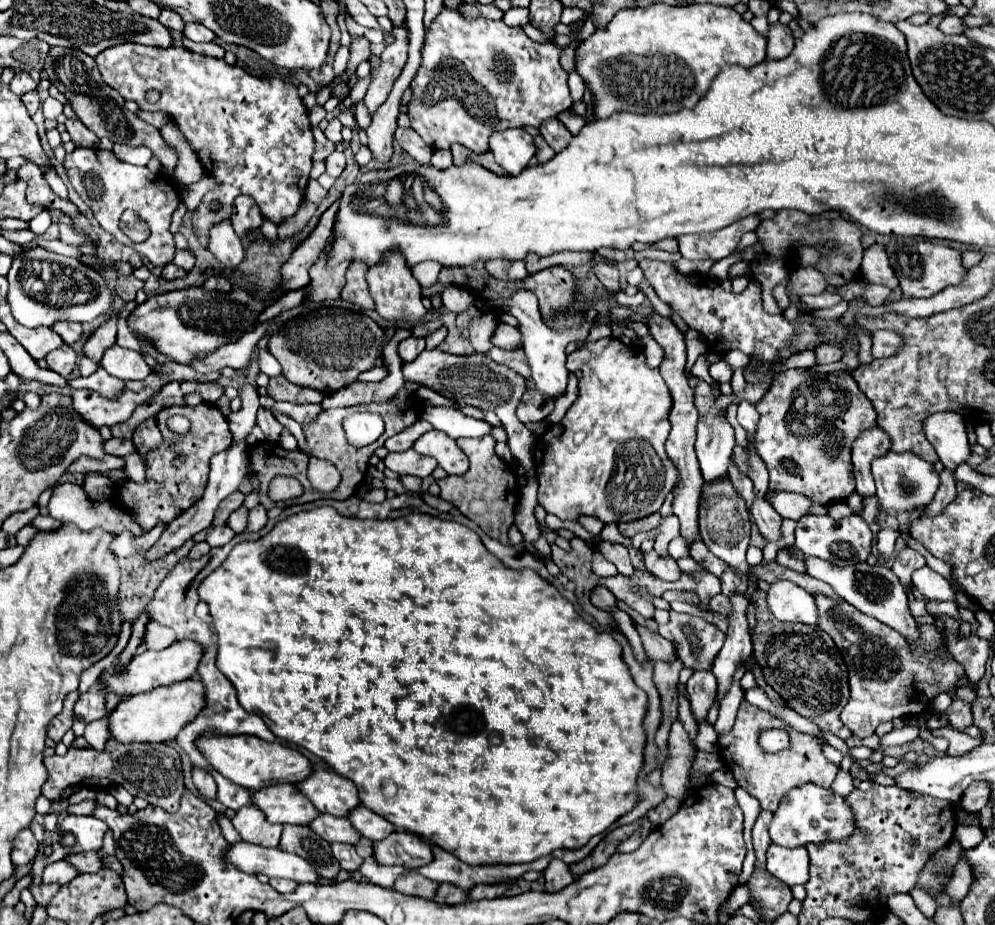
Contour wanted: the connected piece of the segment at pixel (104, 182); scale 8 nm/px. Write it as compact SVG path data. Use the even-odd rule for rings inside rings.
M75 148L71 154L65 156L63 164L73 188L93 210L93 216L103 230L113 234L119 242L135 248L153 266L165 266L173 262L175 242L173 242L173 234L169 232L169 226L171 226L171 216L179 206L179 194L175 184L167 176L151 174L145 166L125 164L113 152L107 152L101 148ZM125 208L137 210L137 214L149 224L151 236L145 242L135 244L121 232L119 218L121 218L121 212L125 212Z

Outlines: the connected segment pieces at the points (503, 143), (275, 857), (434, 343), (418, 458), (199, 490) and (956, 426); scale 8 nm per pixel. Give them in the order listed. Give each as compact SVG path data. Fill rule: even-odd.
M523 128L495 132L489 138L489 146L495 154L495 162L509 176L517 176L519 172L523 172L523 168L527 168L531 158L535 156L533 136Z
M237 842L229 848L227 860L233 862L237 868L241 868L247 874L265 874L269 878L289 878L299 884L317 884L321 876L315 872L315 868L303 860L301 856L293 856L289 852L283 852L281 848L263 848L257 844L247 844L247 842Z
M445 326L437 328L435 332L429 332L429 336L425 338L425 340L427 340L427 350L437 348L437 346L439 346L439 344L445 340L445 336L447 336L447 328L445 328Z
M413 448L405 452L389 452L385 458L385 466L399 476L409 474L409 476L419 476L419 478L429 476L437 468L435 460L417 454Z
M201 402L195 408L189 408L189 406L165 408L163 412L159 412L157 422L159 422L157 426L159 426L165 442L147 454L145 484L135 484L131 480L125 480L123 484L119 484L119 492L117 492L117 496L119 496L117 504L135 516L137 524L143 528L143 532L149 532L159 522L169 524L171 520L175 520L175 516L179 516L179 512L185 512L187 508L191 508L191 504L195 504L195 500L199 500L199 496L203 496L203 492L205 492L211 456L215 456L217 452L223 452L231 446L231 430L229 430L227 418L223 414L219 414L217 406L207 404L207 402ZM173 414L181 414L181 416L189 418L191 428L187 434L179 436L167 428L167 418ZM179 456L185 456L185 462L183 462L183 466L175 468L173 460Z
M957 412L931 414L923 422L923 432L927 440L933 444L947 472L953 472L971 454L965 422Z

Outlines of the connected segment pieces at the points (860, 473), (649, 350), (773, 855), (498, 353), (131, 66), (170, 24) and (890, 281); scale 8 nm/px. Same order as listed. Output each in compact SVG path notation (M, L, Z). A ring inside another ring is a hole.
M879 426L869 428L867 432L861 432L859 440L855 440L851 448L851 456L853 456L853 474L857 482L857 494L861 496L875 494L875 482L871 476L871 460L885 456L889 448L891 448L891 440L887 432L883 432Z
M649 334L641 342L643 342L643 352L647 356L647 364L651 368L659 368L659 364L663 362L663 348L659 348L659 344Z
M771 844L767 850L767 870L777 880L787 886L807 884L809 880L809 856L807 850L801 848L783 848Z
M491 348L491 352L487 352L495 362L513 368L515 372L519 372L523 378L529 380L529 366L527 366L527 358L521 350L501 350L501 348Z
M119 44L115 48L103 50L95 58L95 62L105 84L117 88L117 92L121 92L125 100L137 102L139 110L165 112L185 136L205 172L215 178L217 190L207 192L201 204L193 210L193 232L203 248L207 248L207 236L211 226L231 216L231 202L239 194L251 196L259 204L263 218L271 220L273 224L281 224L283 220L287 220L287 216L295 216L299 204L305 200L305 186L309 180L313 156L311 122L295 84L279 78L256 78L241 70L239 66L229 66L225 60L195 54L183 46L151 48L141 44ZM149 88L157 88L161 92L159 102L145 102L145 92ZM213 200L221 202L221 210L217 214L209 212L209 204Z
M161 10L159 22L161 22L165 28L169 28L169 30L177 30L177 32L183 32L183 28L185 28L185 22L183 22L181 16L175 14L173 10Z
M873 244L865 250L861 274L869 284L883 284L887 288L897 288L897 276L889 266L889 256L881 244Z

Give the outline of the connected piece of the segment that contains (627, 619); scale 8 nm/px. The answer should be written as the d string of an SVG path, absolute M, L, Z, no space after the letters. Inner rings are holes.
M617 608L617 610L611 610L609 614L611 614L613 620L617 622L619 630L629 638L629 642L631 642L631 646L633 646L633 650L635 650L635 656L647 660L647 656L645 656L645 652L643 652L643 646L641 646L641 640L639 640L639 634L637 634L637 630L635 630L635 626L633 626L631 616L625 614L625 612L619 610L619 608Z

